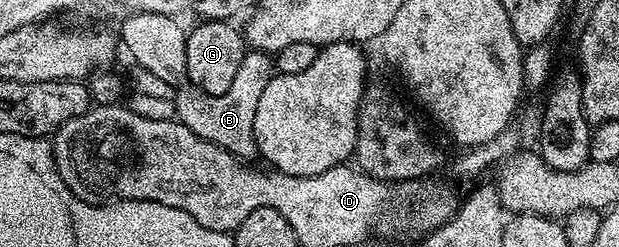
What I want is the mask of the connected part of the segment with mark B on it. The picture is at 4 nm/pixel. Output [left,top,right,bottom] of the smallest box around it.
[174,49,276,160]

